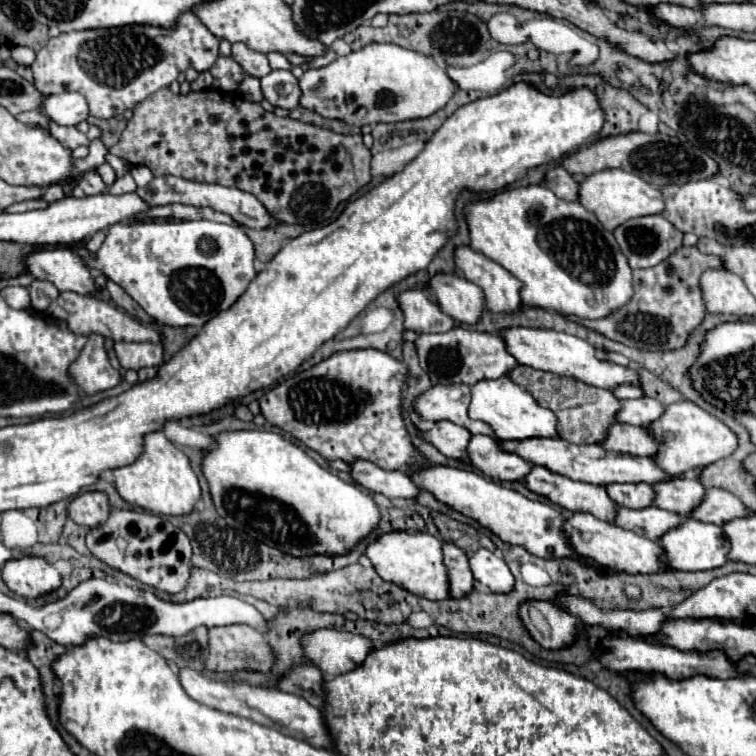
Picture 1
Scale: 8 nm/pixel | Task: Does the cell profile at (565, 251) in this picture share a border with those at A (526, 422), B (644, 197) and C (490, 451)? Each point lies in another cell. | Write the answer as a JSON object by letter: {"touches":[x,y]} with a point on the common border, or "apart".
{"A":"apart","B":{"touches":[594,215]},"C":"apart"}

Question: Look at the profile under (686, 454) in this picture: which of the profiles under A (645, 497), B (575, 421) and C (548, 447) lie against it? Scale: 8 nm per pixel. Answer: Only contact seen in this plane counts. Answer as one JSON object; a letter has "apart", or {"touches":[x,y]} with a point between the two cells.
{"A":"apart","B":"apart","C":{"touches":[660,468]}}

